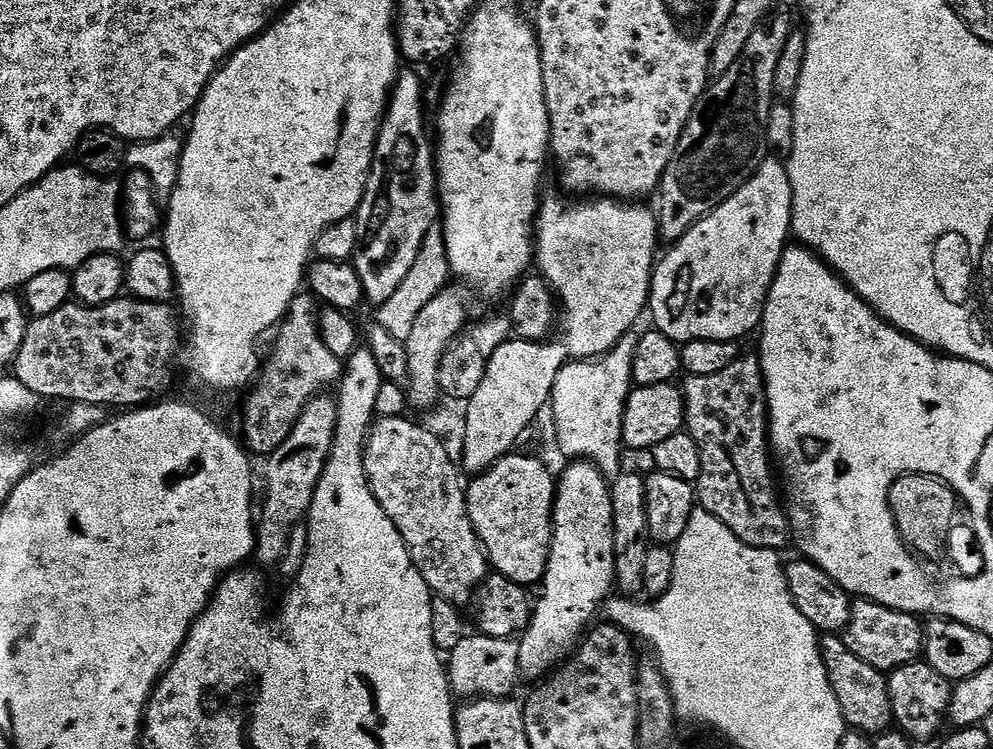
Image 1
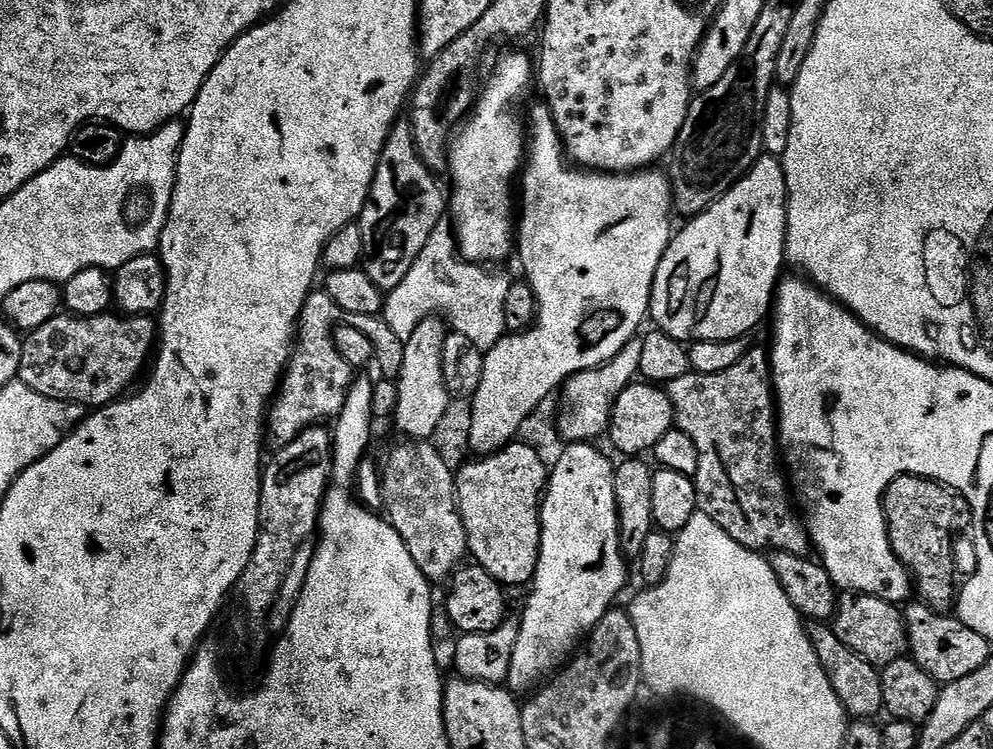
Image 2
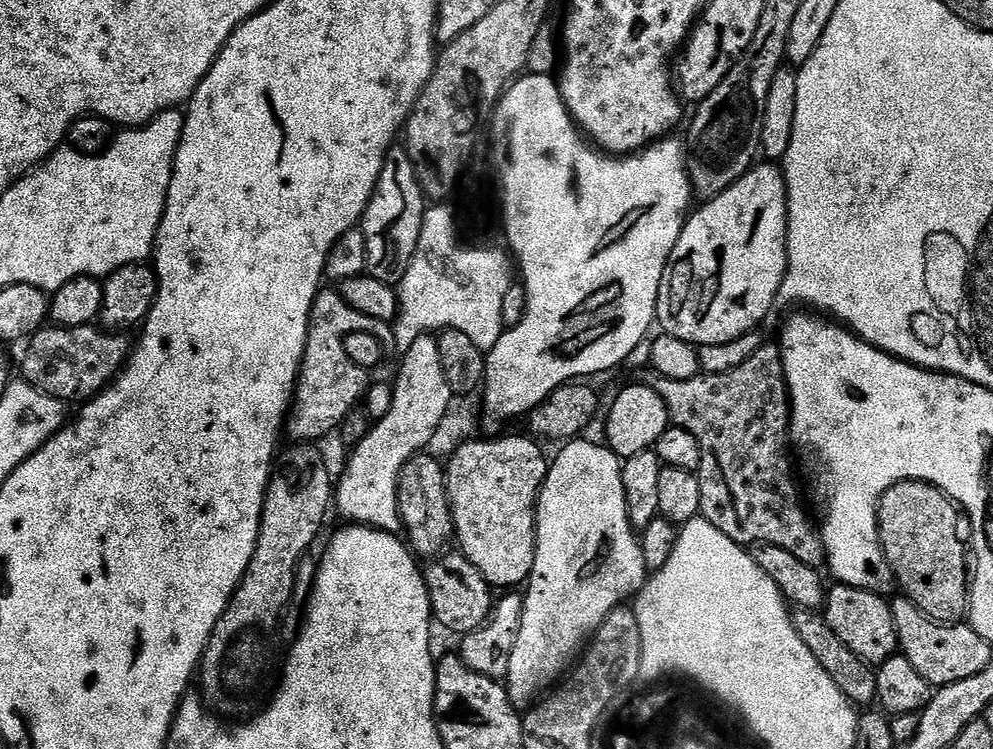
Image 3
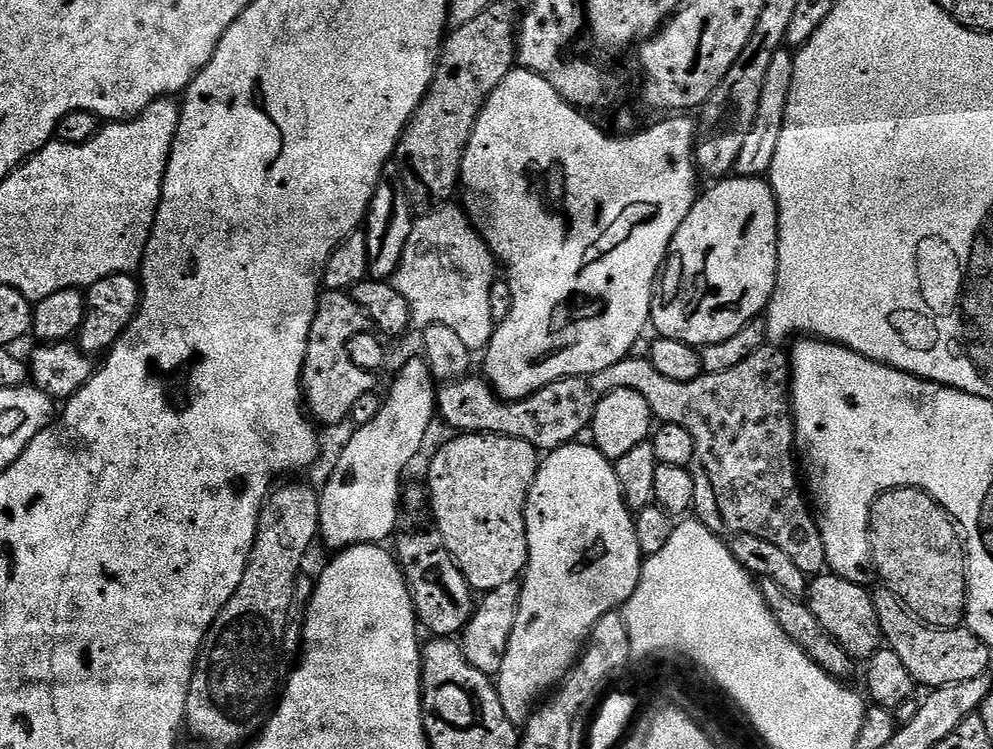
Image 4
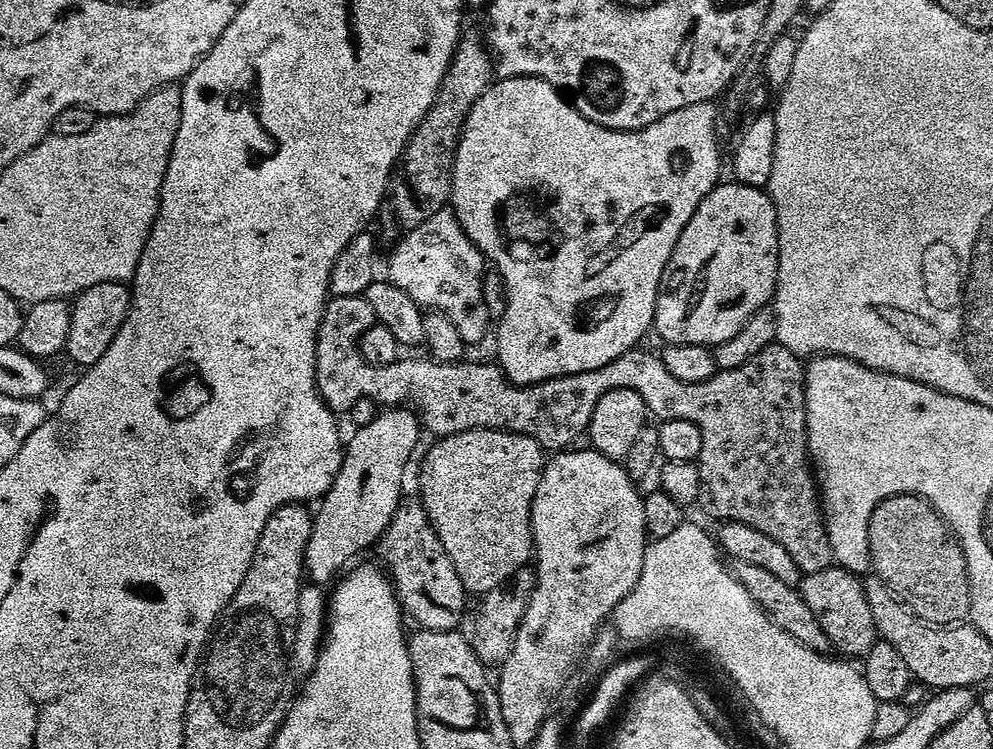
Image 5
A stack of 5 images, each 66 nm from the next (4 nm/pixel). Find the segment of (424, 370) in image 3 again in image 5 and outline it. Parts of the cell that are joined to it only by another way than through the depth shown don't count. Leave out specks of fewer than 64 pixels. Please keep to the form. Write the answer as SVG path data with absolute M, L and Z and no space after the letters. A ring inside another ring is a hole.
M384 410L374 422L370 422L370 426L359 429L356 437L347 441L340 473L319 505L320 513L315 513L304 555L306 576L313 585L331 585L353 563L351 560L359 552L379 545L405 499L402 472L414 446L419 444L421 433L420 419L412 410Z

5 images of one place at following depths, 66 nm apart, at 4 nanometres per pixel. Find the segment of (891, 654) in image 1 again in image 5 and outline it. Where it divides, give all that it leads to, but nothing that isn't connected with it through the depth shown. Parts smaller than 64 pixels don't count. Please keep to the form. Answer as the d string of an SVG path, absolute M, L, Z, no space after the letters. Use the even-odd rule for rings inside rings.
M833 566L818 574L804 576L798 591L804 597L806 606L810 606L814 618L818 618L818 626L822 626L826 638L830 638L833 649L841 657L863 658L878 642L874 614L870 611L870 602L866 602L866 590L861 577L847 572L845 568Z

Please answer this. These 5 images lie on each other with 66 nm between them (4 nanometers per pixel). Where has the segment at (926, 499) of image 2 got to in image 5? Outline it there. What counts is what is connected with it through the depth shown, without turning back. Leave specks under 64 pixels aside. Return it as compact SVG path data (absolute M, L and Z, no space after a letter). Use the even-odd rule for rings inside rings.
M912 493L891 496L880 503L871 514L868 527L869 556L873 573L909 611L932 627L957 627L965 623L972 610L972 589L968 582L968 563L963 545L942 520L943 516L932 505Z

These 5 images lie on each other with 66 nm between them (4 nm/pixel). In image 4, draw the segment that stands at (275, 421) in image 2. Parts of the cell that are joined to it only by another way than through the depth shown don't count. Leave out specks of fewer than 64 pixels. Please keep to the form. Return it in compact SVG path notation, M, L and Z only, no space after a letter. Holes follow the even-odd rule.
M321 291L316 317L310 326L302 381L304 404L317 423L338 424L346 420L352 413L354 402L377 387L375 373L355 366L348 350L348 343L354 334L369 331L372 327L371 318L357 306L351 294Z

